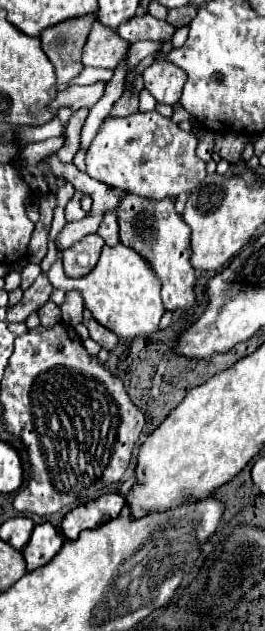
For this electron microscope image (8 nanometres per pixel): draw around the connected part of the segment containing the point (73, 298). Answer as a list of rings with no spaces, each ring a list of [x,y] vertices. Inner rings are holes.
[[[69,290],[65,292],[65,302],[61,306],[63,322],[77,326],[81,322],[81,312],[83,312],[83,296],[79,290]]]

